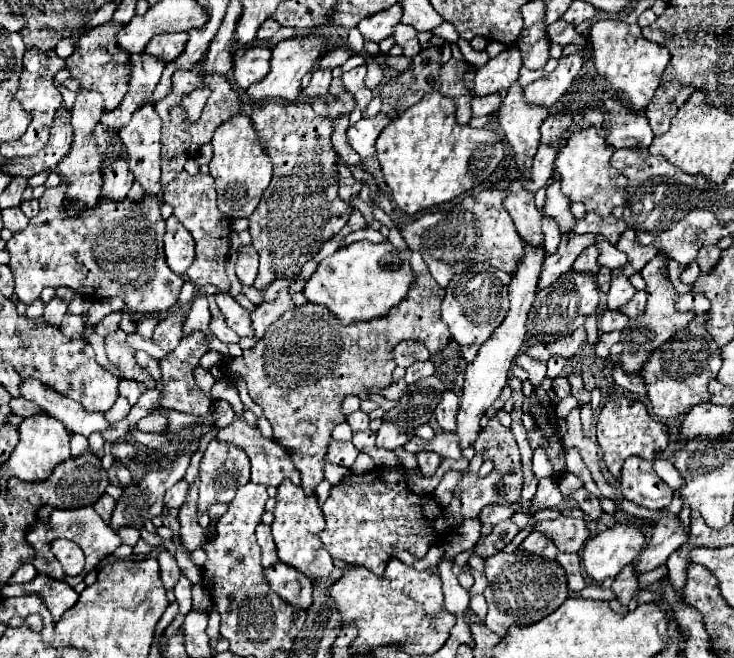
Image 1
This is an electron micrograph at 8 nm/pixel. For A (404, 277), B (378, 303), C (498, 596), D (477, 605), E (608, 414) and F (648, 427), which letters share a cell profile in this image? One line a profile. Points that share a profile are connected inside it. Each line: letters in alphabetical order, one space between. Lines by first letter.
A B
C
D
E F

